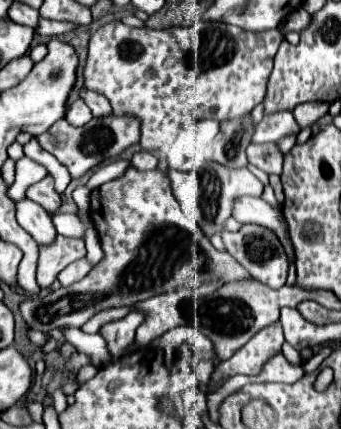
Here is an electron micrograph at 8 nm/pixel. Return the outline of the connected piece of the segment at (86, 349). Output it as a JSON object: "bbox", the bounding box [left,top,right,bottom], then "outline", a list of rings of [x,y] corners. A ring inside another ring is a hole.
{"bbox":[61,327,111,367],"outline":[[[61,327],[61,333],[65,341],[69,341],[79,353],[85,353],[95,367],[105,367],[111,363],[111,353],[107,351],[107,341],[101,333],[87,335],[81,329],[73,327]]]}

